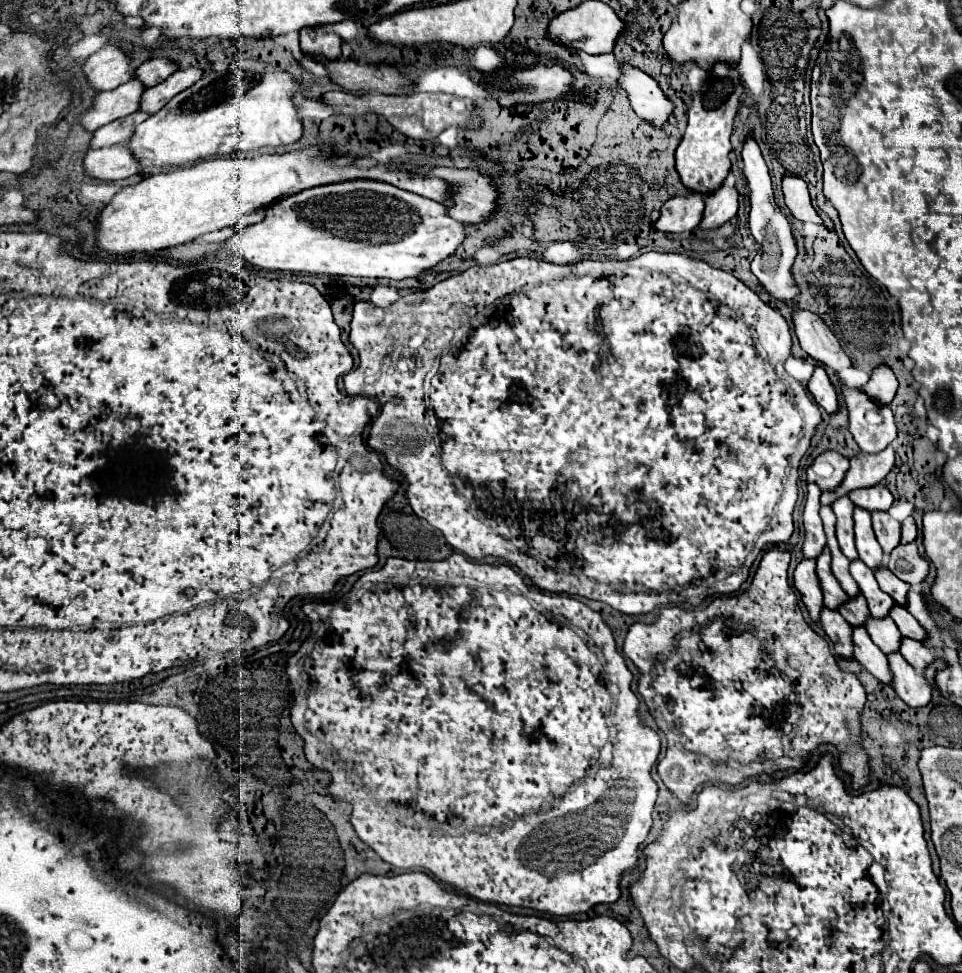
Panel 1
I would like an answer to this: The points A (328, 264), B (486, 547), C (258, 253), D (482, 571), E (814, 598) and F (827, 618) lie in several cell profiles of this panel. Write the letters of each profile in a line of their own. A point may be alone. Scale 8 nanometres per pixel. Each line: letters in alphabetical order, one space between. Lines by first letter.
A C
B
D
E
F

